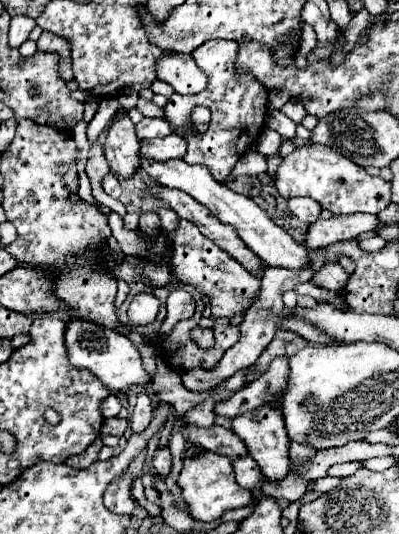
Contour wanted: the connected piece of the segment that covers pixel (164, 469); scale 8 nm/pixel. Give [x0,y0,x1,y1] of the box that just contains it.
[153,448,173,478]

